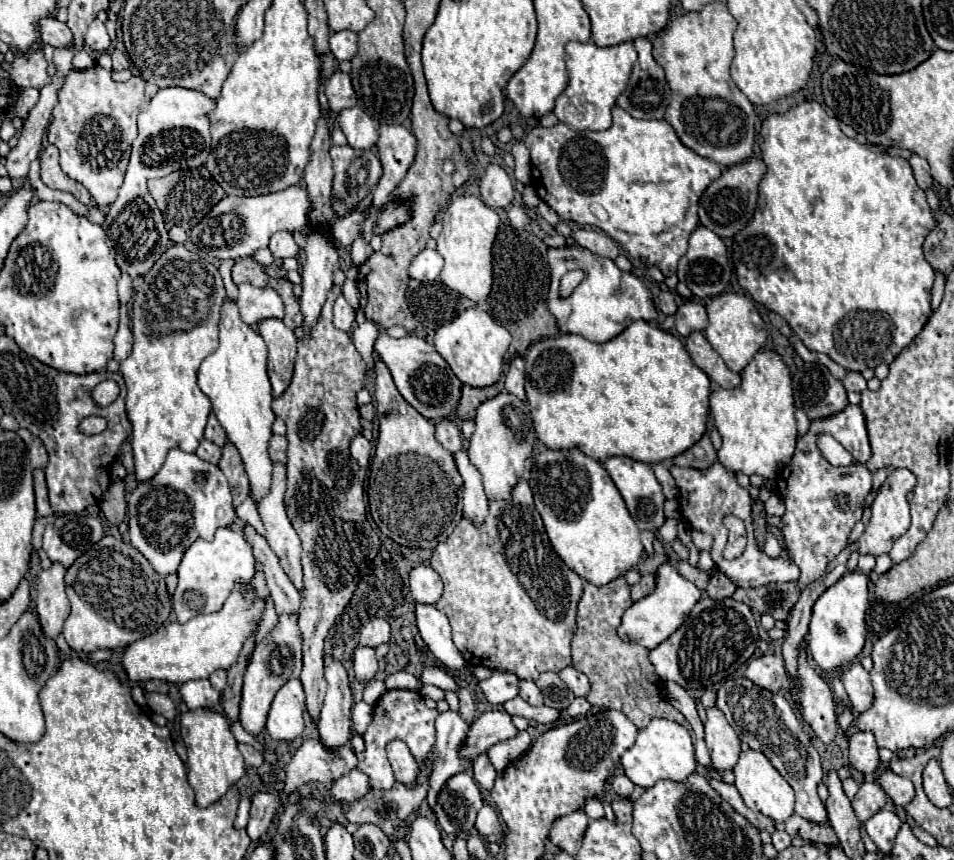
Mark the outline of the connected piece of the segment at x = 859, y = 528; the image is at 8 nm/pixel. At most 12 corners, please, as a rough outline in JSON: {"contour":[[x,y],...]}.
{"contour":[[870,506],[865,507],[861,521],[853,527],[849,541],[863,535],[871,516]]}

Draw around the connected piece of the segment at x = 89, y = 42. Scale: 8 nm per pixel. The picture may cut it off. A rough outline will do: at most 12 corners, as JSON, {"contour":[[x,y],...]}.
{"contour":[[99,19],[89,25],[85,45],[93,51],[107,51],[109,35]]}

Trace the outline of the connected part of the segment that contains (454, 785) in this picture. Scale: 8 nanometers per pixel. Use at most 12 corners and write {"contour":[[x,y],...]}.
{"contour":[[469,773],[443,787],[435,817],[445,833],[473,831],[481,791]]}

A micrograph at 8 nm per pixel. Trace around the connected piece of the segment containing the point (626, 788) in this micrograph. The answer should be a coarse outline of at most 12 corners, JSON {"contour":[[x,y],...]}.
{"contour":[[615,775],[611,787],[619,797],[631,797],[635,785],[625,775]]}

